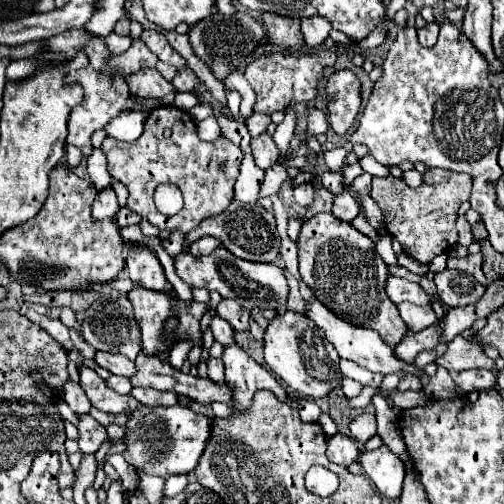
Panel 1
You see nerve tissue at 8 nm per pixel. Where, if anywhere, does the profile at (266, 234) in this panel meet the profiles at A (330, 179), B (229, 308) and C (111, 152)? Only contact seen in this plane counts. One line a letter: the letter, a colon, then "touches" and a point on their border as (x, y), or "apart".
A: apart
B: apart
C: touches (210, 216)

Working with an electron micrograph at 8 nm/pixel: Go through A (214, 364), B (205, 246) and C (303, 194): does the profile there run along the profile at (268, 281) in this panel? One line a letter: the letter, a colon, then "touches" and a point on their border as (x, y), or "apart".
A: apart
B: touches (205, 255)
C: apart

